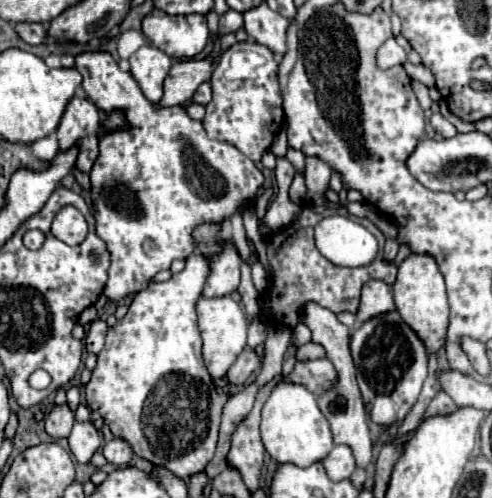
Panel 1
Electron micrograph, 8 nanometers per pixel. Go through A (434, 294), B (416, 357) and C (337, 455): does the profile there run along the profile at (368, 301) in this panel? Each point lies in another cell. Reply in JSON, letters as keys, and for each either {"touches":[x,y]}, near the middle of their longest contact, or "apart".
{"A":{"touches":[392,297]},"B":{"touches":[376,315]},"C":"apart"}

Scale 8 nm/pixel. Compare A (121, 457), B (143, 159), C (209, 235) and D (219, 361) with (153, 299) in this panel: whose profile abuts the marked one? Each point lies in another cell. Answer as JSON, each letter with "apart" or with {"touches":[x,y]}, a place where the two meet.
{"A":{"touches":[127,442]},"B":{"touches":[140,290]},"C":{"touches":[208,269]},"D":{"touches":[201,339]}}

